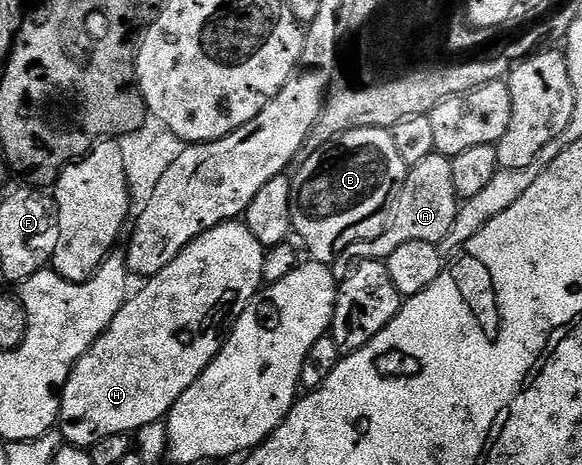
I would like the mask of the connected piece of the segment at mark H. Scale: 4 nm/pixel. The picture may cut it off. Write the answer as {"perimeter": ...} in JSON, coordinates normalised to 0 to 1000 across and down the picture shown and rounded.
{"perimeter":[[[419,477],[378,480],[375,488],[364,488],[342,510],[335,510],[335,518],[323,523],[304,546],[301,561],[294,561],[294,570],[287,570],[271,591],[265,591],[254,602],[251,619],[244,622],[234,641],[215,647],[215,654],[204,665],[204,673],[198,673],[198,690],[191,690],[191,699],[168,725],[163,742],[156,742],[156,751],[149,751],[149,759],[143,759],[143,768],[136,768],[136,776],[125,787],[108,828],[101,895],[101,933],[107,946],[120,961],[151,966],[162,961],[170,948],[177,948],[177,940],[222,935],[246,923],[246,914],[278,908],[289,895],[290,882],[301,871],[301,862],[308,862],[308,854],[314,854],[314,845],[321,845],[321,837],[328,837],[328,828],[335,828],[335,819],[352,800],[356,785],[363,785],[363,776],[380,757],[383,723],[395,697],[405,688],[407,680],[419,673],[428,649],[450,624],[452,553],[457,538],[459,533],[452,525],[438,518],[431,492],[423,488]]]}

